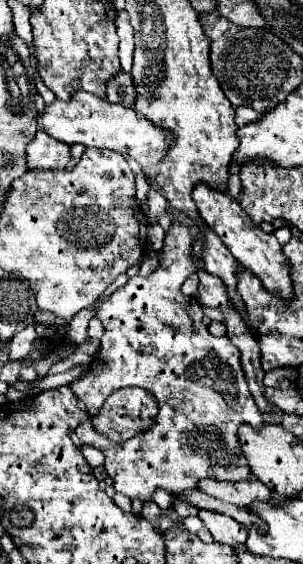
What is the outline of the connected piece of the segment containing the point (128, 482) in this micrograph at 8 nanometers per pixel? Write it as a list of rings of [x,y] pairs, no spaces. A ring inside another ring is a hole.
[[[172,221],[170,231],[164,235],[164,247],[158,253],[158,267],[148,277],[130,277],[124,287],[114,291],[106,301],[96,303],[96,317],[104,323],[104,335],[100,339],[100,351],[92,361],[92,371],[82,379],[70,383],[72,393],[86,405],[88,415],[98,415],[104,399],[122,387],[142,387],[150,391],[158,403],[158,413],[154,423],[140,433],[136,439],[124,443],[112,443],[103,435],[94,431],[90,422],[84,422],[76,435],[84,445],[95,447],[104,453],[104,469],[114,481],[114,489],[130,499],[140,499],[142,503],[150,501],[156,489],[164,489],[172,495],[182,491],[196,489],[200,479],[216,481],[248,481],[252,471],[242,453],[238,441],[238,427],[250,425],[254,429],[264,427],[264,417],[258,411],[254,397],[250,395],[242,365],[240,353],[230,343],[228,337],[212,337],[202,327],[202,307],[194,297],[182,295],[182,283],[196,271],[192,257],[192,229],[182,221]]]

